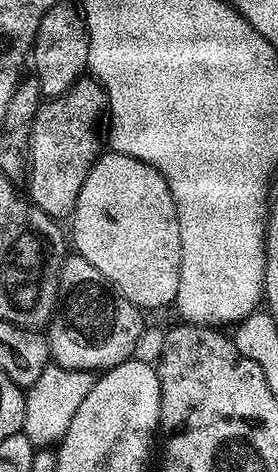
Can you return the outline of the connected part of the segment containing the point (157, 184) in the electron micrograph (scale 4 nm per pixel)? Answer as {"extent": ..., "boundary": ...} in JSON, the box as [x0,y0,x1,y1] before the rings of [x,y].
{"extent":[70,151,180,310],"boundary":[[[105,151],[96,159],[86,182],[82,182],[82,194],[78,194],[76,208],[70,217],[70,240],[75,251],[90,266],[102,273],[112,287],[131,304],[141,310],[164,308],[173,303],[178,294],[180,277],[180,223],[178,210],[168,185],[168,179],[154,166],[121,152]]]}

